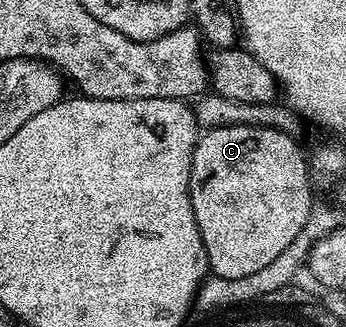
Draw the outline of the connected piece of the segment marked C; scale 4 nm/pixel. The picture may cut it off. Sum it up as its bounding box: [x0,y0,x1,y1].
[190,126,314,280]

